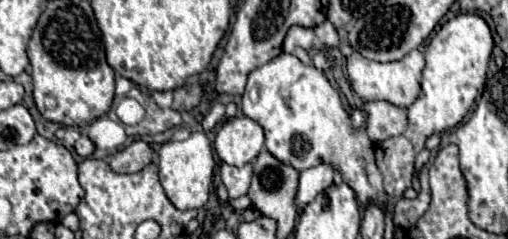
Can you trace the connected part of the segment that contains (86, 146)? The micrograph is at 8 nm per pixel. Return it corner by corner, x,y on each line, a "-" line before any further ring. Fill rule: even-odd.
82,134
82,136
78,138
78,142
74,144
74,150
76,150
78,156
88,158
88,156
92,156
92,152
94,152
94,144
90,142
90,138
88,138
86,134

